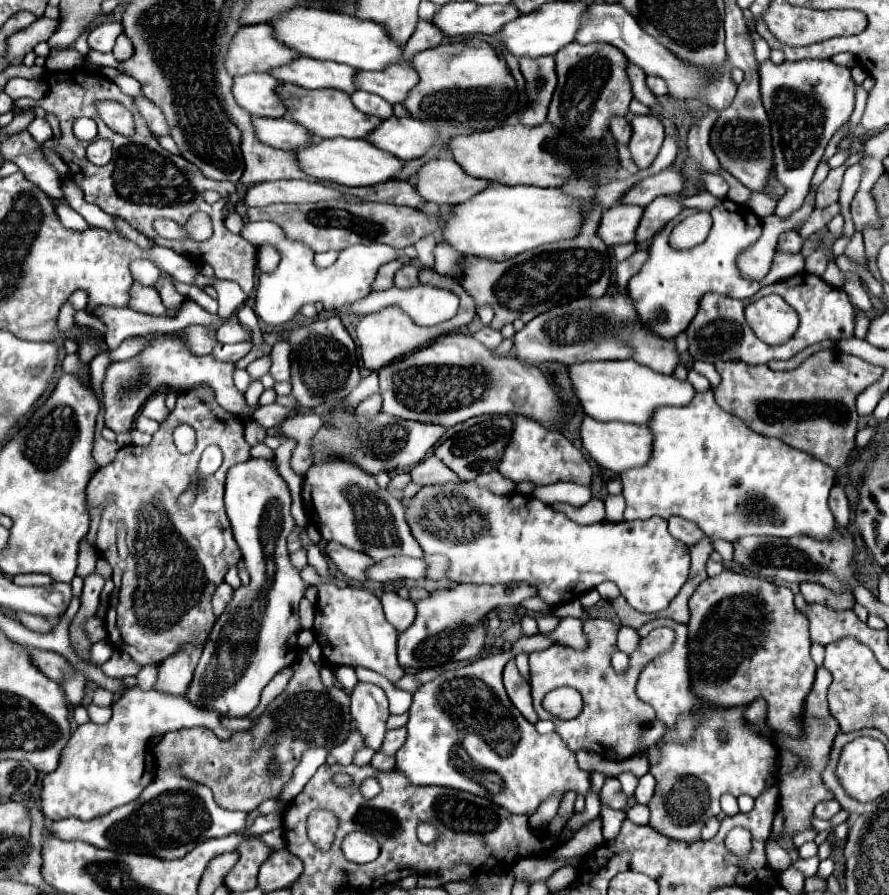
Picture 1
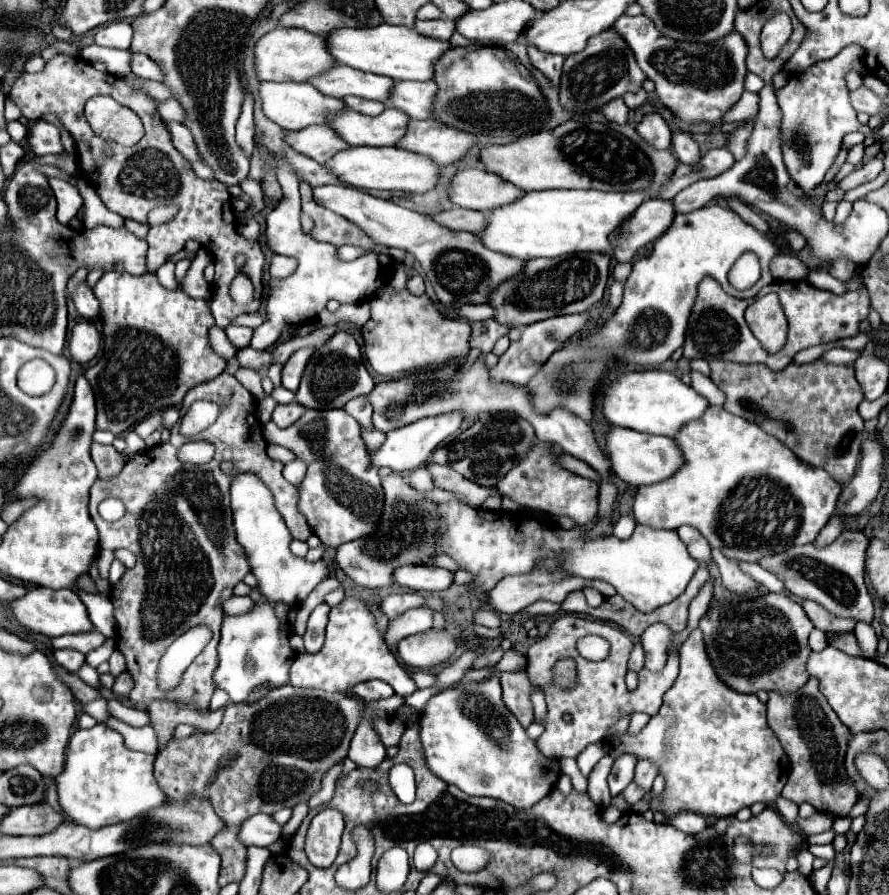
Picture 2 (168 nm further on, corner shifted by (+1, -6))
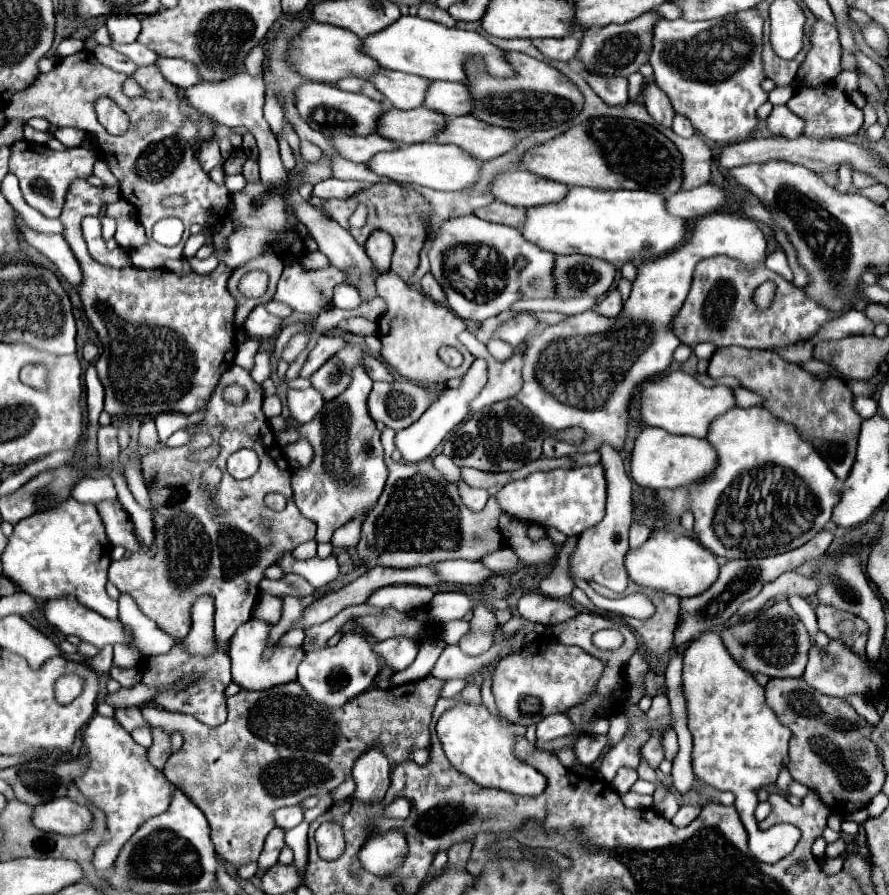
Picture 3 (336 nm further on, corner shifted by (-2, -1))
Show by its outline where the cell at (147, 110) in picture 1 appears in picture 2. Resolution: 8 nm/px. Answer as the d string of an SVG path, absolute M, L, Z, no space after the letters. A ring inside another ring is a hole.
M165 121L165 127L171 135L173 145L177 147L177 151L187 159L187 161L199 161L195 143L193 143L193 135L189 133L189 129L185 129L181 123L177 121Z

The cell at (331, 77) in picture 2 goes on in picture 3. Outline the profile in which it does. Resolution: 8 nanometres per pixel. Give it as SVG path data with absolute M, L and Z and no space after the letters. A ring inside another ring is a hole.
M380 70L370 80L380 86L380 92L388 98L388 102L400 110L412 110L422 106L426 90L430 86L430 80L396 70Z

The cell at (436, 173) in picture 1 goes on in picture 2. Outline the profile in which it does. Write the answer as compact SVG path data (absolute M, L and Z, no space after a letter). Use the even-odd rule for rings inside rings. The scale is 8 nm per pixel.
M463 169L457 171L447 189L447 197L453 205L475 209L475 211L489 211L507 203L513 203L521 195L521 189L509 185L501 177L487 173L483 169Z

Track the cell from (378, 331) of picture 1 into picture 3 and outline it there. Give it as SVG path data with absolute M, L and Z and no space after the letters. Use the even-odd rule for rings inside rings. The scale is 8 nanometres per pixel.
M394 272L378 276L376 288L378 288L378 296L384 298L388 304L386 314L382 314L376 322L378 338L382 342L384 362L390 368L394 368L400 376L404 376L416 384L422 384L422 386L444 384L450 378L464 376L466 368L474 362L474 356L466 348L462 348L458 342L458 334L466 328L464 320L460 320L456 314L452 314L450 308L444 304L430 300L420 290L416 290L414 286L400 280ZM440 346L456 346L464 356L462 366L458 366L458 368L446 366L436 354Z

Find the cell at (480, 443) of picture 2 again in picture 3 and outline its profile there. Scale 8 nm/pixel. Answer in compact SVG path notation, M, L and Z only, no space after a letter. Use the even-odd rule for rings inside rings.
M516 398L496 402L460 424L446 436L444 454L450 456L458 466L468 466L484 472L510 472L542 456L542 442L550 432L546 426L528 412Z

